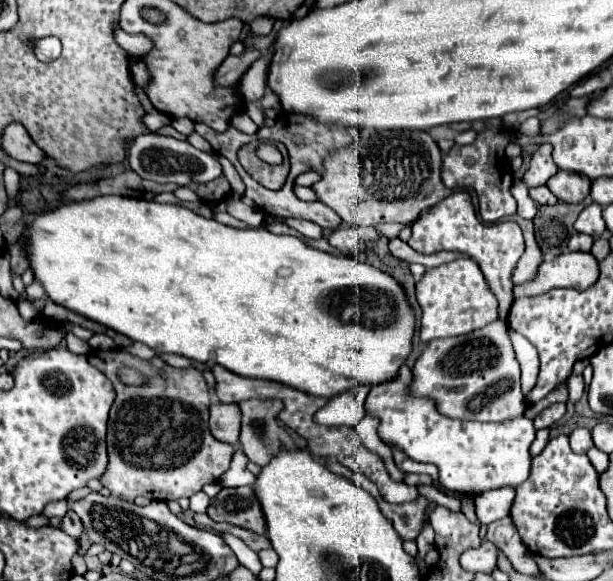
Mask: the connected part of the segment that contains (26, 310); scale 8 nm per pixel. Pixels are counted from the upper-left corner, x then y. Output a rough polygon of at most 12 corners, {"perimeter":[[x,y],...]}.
{"perimeter":[[28,299],[16,303],[21,317],[33,320],[39,308]]}

